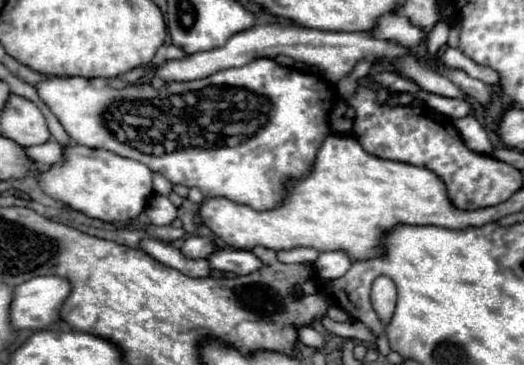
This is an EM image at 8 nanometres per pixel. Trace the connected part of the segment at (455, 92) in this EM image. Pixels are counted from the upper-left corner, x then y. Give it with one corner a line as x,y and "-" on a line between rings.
406,55
406,57
394,59
394,61
390,61
390,69
394,69
396,73
406,75
414,83
418,83
424,91
430,91
430,93
436,93
436,95
442,95
442,97
470,101
470,97
464,91
460,91
460,87
456,87
448,77
440,75
438,71
432,71
432,69
420,65
414,59
416,59
414,55

